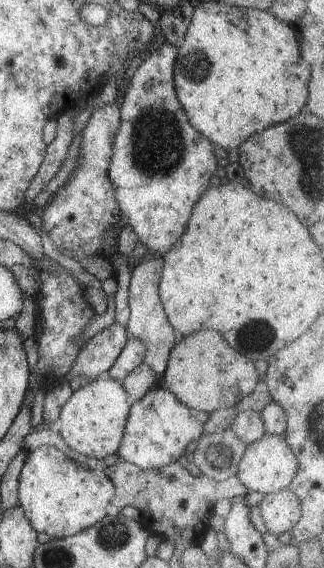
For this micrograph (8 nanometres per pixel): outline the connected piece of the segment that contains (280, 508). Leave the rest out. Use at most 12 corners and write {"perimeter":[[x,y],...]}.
{"perimeter":[[289,489],[265,494],[259,511],[275,534],[301,519]]}

